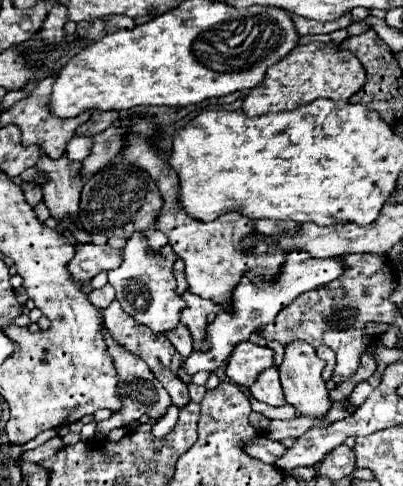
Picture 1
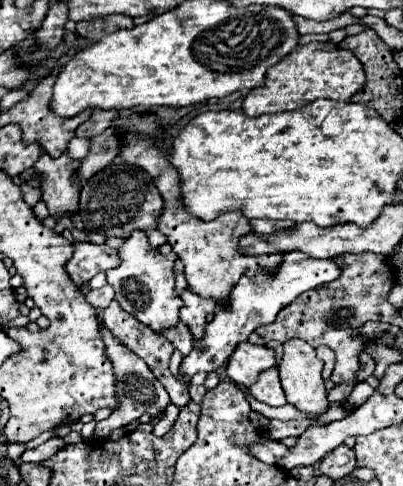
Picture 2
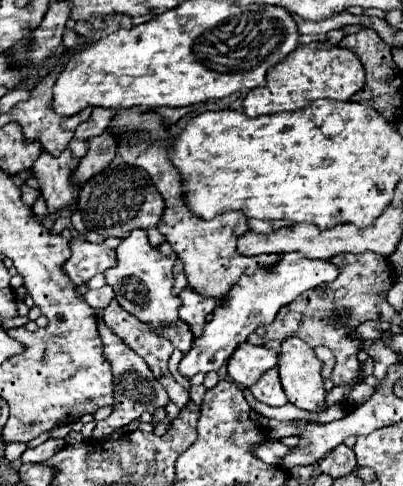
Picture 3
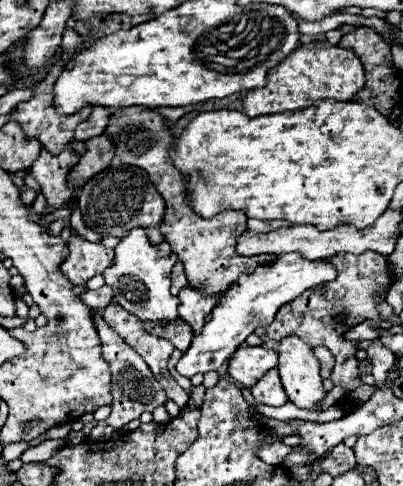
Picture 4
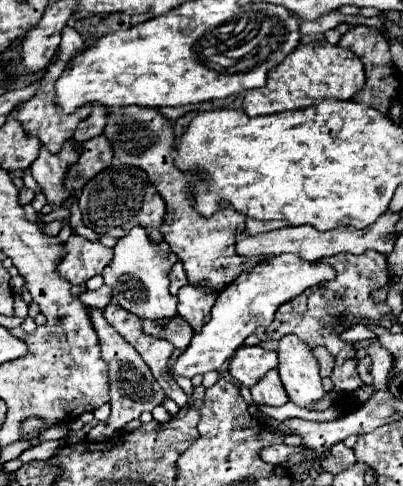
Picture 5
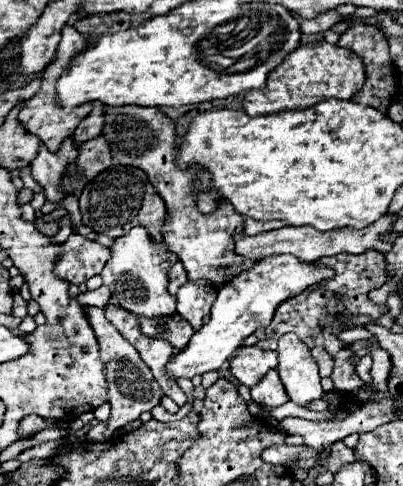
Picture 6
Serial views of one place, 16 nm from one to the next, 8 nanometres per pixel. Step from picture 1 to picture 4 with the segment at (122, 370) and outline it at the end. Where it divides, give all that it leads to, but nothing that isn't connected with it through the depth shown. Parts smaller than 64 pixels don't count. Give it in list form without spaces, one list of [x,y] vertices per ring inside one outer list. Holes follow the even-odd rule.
[[[98,312],[94,314],[94,322],[98,328],[100,340],[102,340],[102,356],[110,364],[110,370],[112,370],[114,404],[112,404],[112,414],[104,422],[94,426],[90,440],[108,440],[112,436],[112,432],[116,432],[122,426],[126,426],[128,422],[140,418],[142,412],[154,412],[154,408],[164,406],[168,402],[168,396],[166,396],[164,388],[160,386],[160,382],[152,376],[146,362],[124,340],[120,340],[120,336],[116,332],[112,332],[112,328],[102,320],[102,316]]]

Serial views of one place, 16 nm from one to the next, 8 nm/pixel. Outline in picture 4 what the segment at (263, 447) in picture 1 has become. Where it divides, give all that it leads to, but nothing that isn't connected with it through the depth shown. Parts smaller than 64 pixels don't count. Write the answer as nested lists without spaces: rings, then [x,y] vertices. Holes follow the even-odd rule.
[[[276,442],[276,444],[268,444],[264,448],[260,448],[256,454],[260,456],[260,460],[264,460],[266,464],[282,464],[284,458],[294,452],[294,448],[282,444],[282,442]]]

